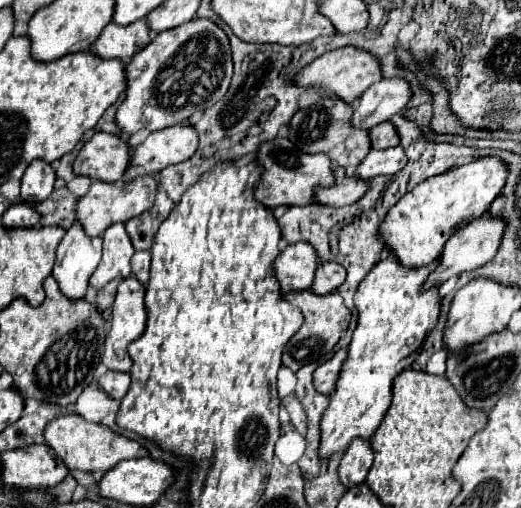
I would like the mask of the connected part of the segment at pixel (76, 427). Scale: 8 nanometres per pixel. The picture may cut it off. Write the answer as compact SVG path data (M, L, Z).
M64 415L54 419L54 423L46 427L46 443L58 453L66 467L80 471L110 471L110 467L118 465L120 461L148 455L148 451L138 441L114 433L108 425L90 423L80 415Z

